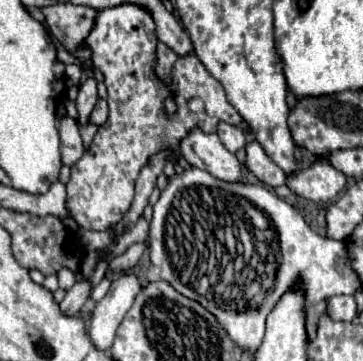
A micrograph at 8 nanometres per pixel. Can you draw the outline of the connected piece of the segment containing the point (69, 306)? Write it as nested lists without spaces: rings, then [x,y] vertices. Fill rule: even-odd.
[[[88,278],[76,282],[76,284],[68,290],[66,298],[60,302],[62,312],[64,312],[64,314],[78,314],[80,308],[82,308],[82,304],[88,300],[90,292],[92,292],[92,284],[90,284]]]

